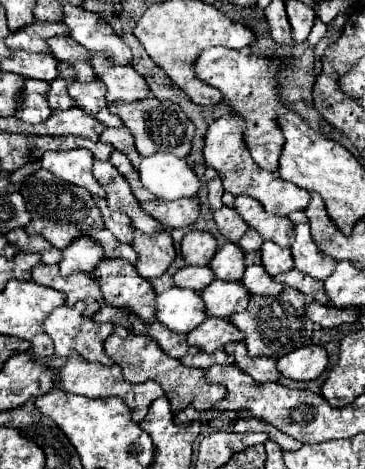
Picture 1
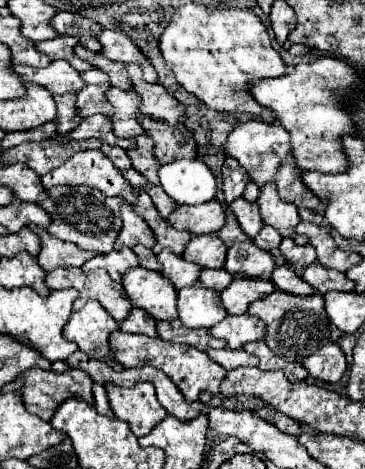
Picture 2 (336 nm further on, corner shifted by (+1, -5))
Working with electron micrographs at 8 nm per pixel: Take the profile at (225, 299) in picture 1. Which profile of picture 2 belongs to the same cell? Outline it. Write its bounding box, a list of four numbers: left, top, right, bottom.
[221,277,275,315]

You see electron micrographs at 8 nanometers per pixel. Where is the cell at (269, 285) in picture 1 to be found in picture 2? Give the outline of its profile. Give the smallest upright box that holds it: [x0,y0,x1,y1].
[271,263,317,295]

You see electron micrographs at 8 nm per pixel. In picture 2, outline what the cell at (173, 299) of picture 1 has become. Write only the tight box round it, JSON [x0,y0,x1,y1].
[179,285,227,329]

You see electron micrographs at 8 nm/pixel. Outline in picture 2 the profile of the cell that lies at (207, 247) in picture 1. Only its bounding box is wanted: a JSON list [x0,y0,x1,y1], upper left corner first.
[183,233,227,269]

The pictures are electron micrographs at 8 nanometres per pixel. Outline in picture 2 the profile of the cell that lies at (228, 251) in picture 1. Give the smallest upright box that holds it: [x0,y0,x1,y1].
[225,241,275,279]

